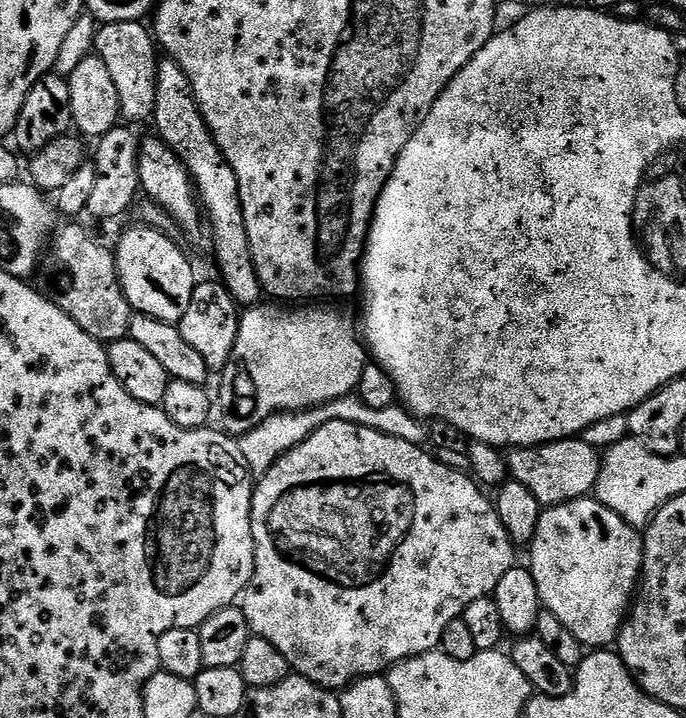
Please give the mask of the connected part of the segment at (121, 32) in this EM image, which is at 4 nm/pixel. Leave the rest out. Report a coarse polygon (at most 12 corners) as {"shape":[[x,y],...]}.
{"shape":[[143,23],[96,30],[129,125],[151,121],[158,45]]}

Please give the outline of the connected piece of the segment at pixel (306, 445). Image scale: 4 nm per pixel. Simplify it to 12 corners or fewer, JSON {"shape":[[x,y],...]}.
{"shape":[[326,422],[255,481],[248,631],[329,690],[517,567],[485,489]]}

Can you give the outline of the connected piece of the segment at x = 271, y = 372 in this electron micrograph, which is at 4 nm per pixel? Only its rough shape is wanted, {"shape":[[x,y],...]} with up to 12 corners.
{"shape":[[336,308],[241,315],[218,416],[239,438],[359,389],[370,353]]}

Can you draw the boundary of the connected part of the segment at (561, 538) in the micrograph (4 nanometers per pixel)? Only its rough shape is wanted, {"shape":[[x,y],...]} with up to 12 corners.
{"shape":[[594,498],[544,508],[530,571],[585,649],[620,638],[644,538]]}

